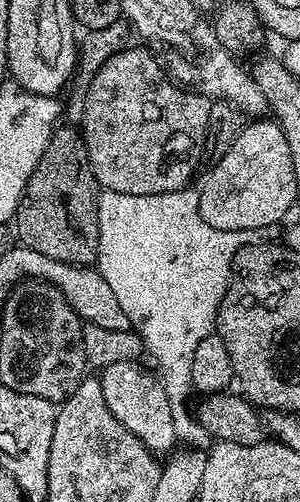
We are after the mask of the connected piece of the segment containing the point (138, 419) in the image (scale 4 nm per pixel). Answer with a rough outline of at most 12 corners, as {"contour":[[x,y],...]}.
{"contour":[[137,360],[98,380],[111,414],[149,450],[177,442],[160,377]]}

